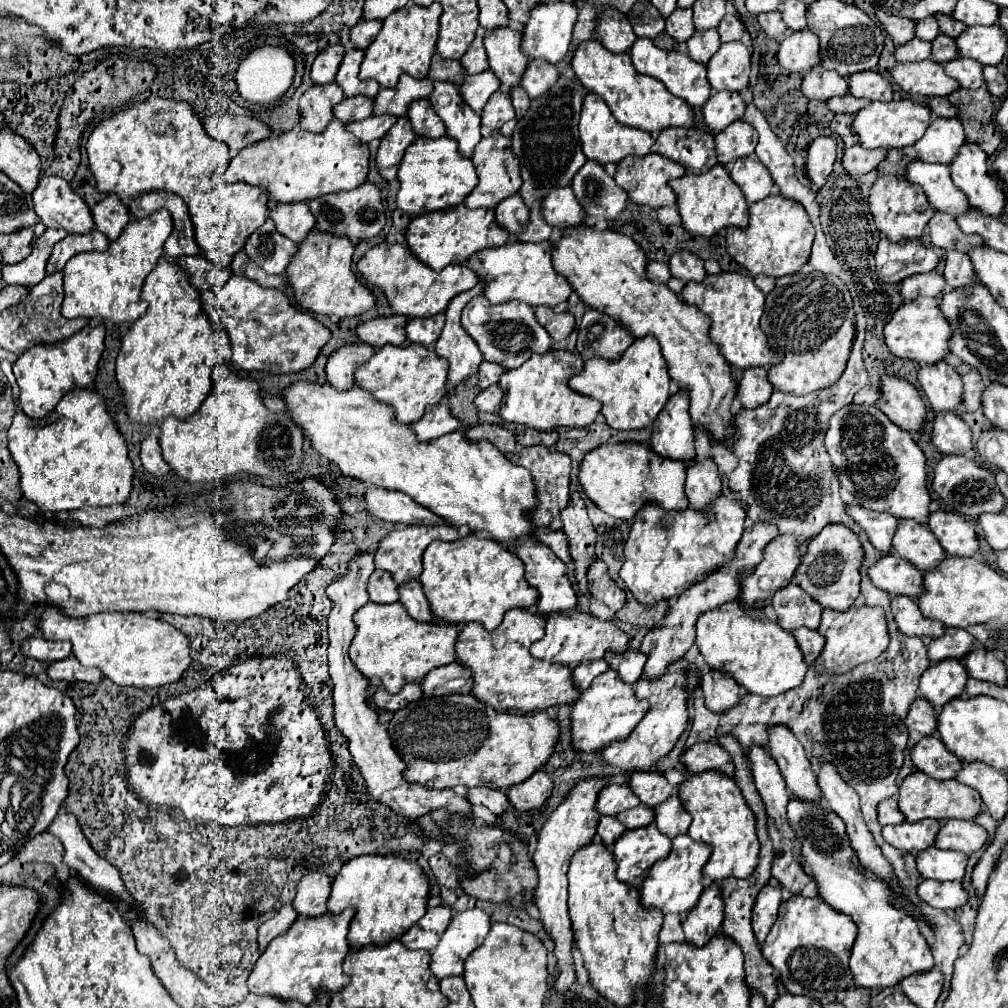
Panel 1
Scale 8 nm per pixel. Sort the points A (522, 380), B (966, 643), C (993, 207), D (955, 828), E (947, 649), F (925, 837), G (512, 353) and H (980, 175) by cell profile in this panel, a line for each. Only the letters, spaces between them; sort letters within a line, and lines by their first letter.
A
B E
C H
D
F
G

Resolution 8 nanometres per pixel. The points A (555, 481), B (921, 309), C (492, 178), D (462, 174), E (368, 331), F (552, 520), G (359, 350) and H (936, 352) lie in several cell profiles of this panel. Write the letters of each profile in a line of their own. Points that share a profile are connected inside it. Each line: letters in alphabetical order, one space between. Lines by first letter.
A F
B H
C
D
E
G

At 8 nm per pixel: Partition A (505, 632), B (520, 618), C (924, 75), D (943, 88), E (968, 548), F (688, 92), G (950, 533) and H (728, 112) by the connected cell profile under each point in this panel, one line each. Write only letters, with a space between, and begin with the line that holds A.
A B
C D
E G
F
H

